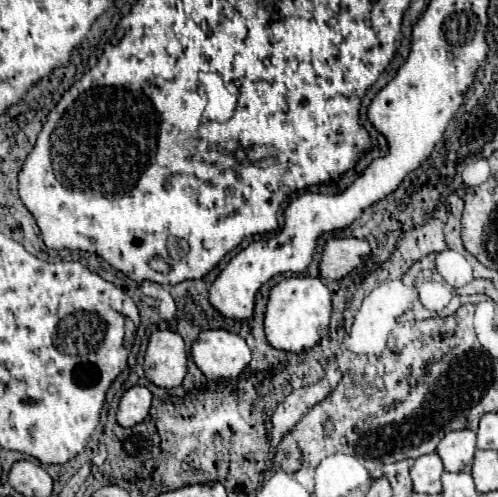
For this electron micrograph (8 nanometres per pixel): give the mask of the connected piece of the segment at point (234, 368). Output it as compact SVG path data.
M210 329L194 341L192 357L208 379L234 379L248 367L252 351L242 337L224 329Z

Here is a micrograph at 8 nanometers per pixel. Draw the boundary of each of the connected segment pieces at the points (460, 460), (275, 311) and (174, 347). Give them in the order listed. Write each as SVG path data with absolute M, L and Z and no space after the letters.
M470 429L450 431L438 443L438 449L436 449L436 453L444 463L444 469L450 473L470 471L474 451L476 451L476 433Z
M288 277L272 287L270 299L266 305L264 331L266 339L274 349L288 353L304 353L320 343L326 335L332 315L330 291L318 277Z
M156 331L144 355L146 377L158 387L178 387L186 375L186 345L174 331Z

